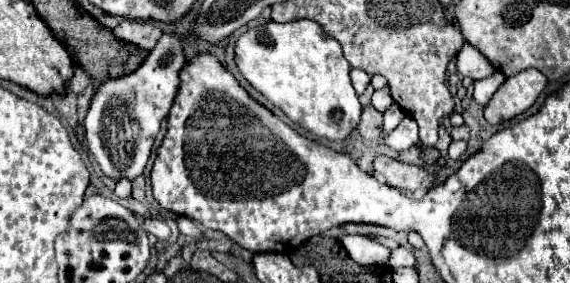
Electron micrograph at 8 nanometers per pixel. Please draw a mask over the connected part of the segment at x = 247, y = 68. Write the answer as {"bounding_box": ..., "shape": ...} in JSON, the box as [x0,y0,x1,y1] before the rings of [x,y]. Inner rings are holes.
{"bounding_box":[236,19,362,141],"shape":[[[308,19],[290,23],[268,21],[264,25],[250,27],[236,41],[236,65],[244,75],[244,79],[254,89],[258,89],[270,103],[274,103],[286,117],[290,117],[290,121],[298,123],[300,127],[318,137],[330,141],[342,141],[360,123],[362,105],[350,83],[350,65],[342,55],[342,47],[334,37],[326,35],[324,29],[314,21]]]}

